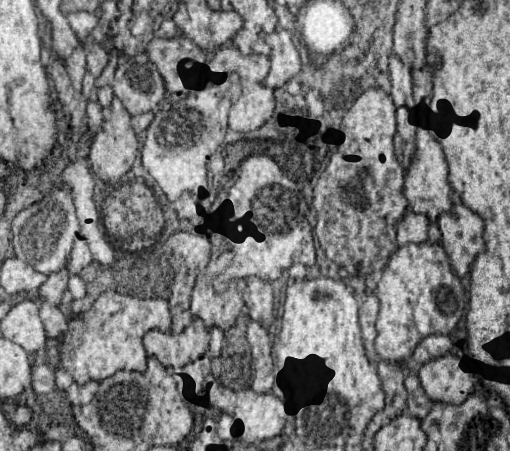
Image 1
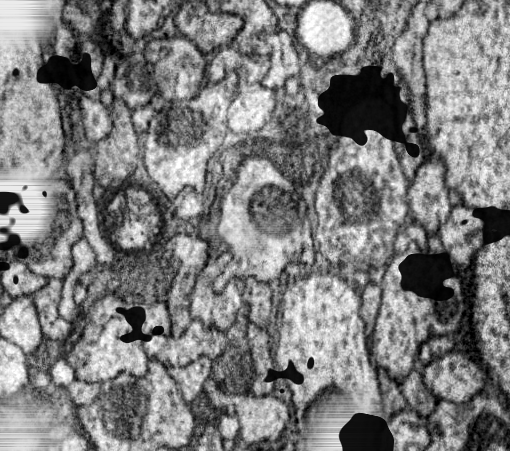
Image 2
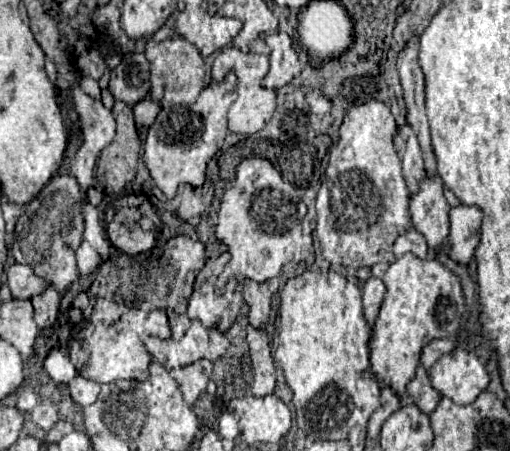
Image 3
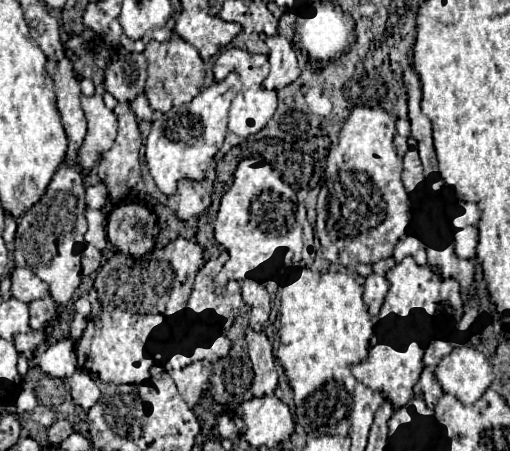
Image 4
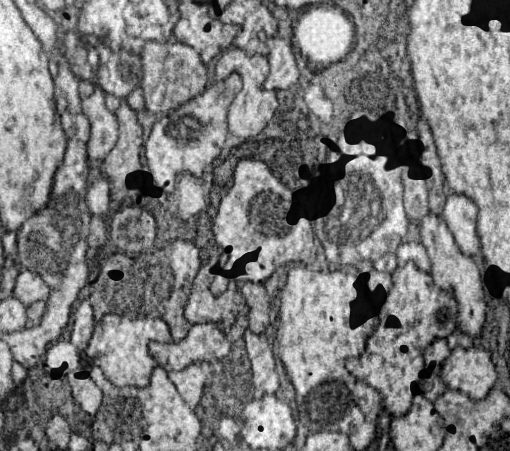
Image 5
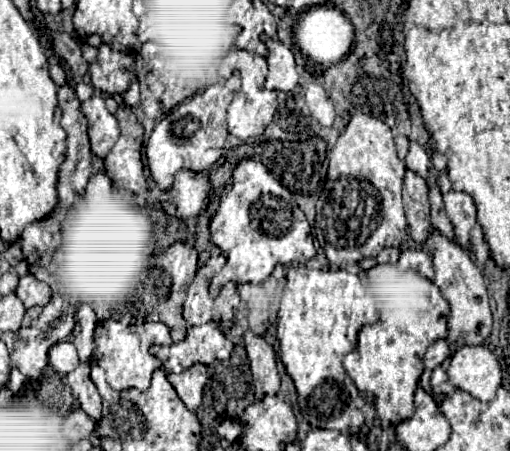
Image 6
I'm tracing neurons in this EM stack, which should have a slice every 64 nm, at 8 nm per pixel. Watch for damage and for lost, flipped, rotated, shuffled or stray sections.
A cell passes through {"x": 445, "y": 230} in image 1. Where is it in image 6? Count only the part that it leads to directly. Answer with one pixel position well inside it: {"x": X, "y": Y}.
{"x": 460, "y": 207}

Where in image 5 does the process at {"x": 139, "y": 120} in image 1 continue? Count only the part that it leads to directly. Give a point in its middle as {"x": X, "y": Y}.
{"x": 135, "y": 99}

